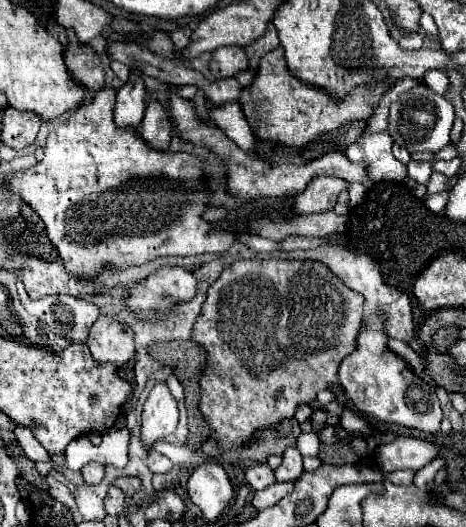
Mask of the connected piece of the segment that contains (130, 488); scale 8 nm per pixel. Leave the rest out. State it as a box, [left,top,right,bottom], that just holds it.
[113,476,141,498]

